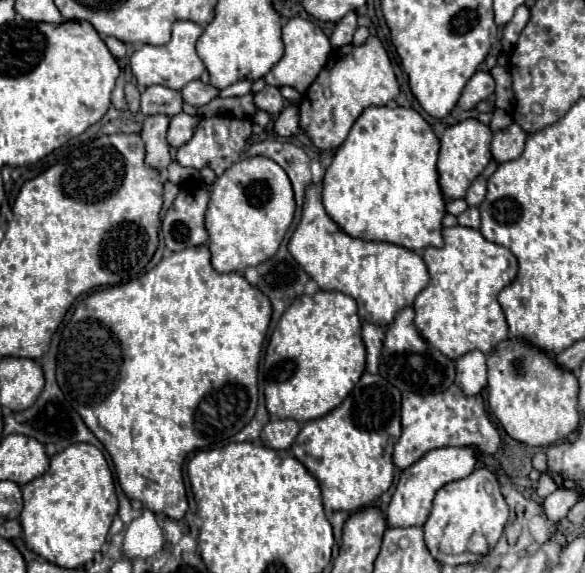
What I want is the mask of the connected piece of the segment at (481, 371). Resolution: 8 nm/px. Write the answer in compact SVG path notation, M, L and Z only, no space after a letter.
M472 350L456 360L456 382L464 394L480 394L486 388L486 356L480 350Z

